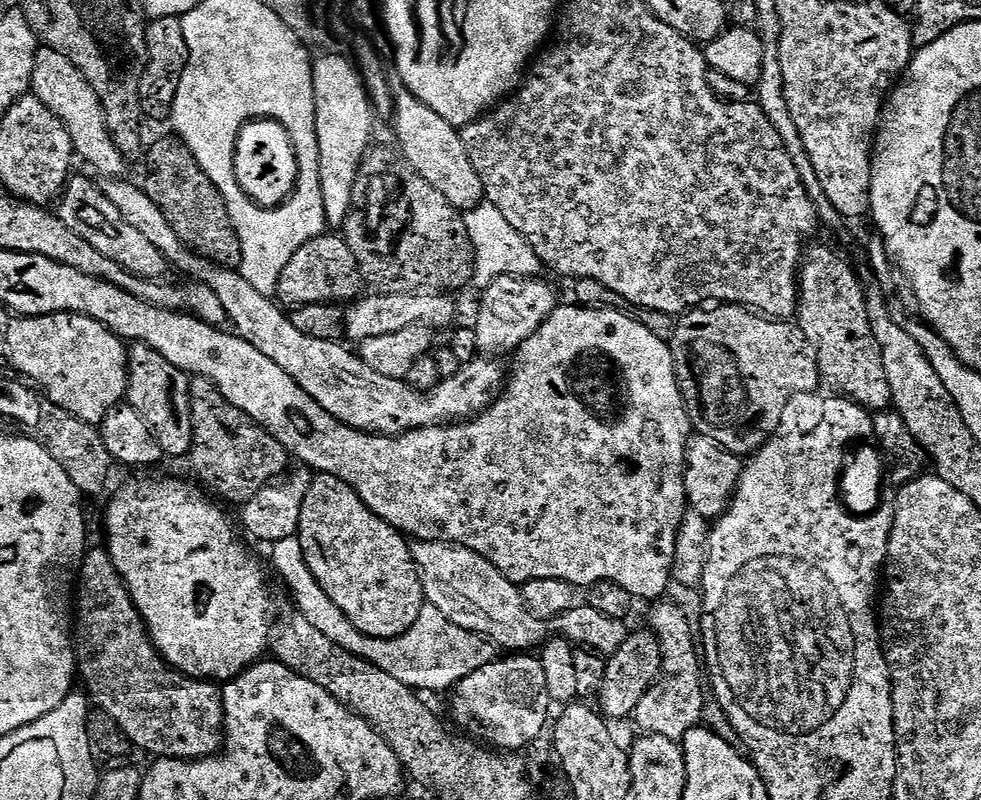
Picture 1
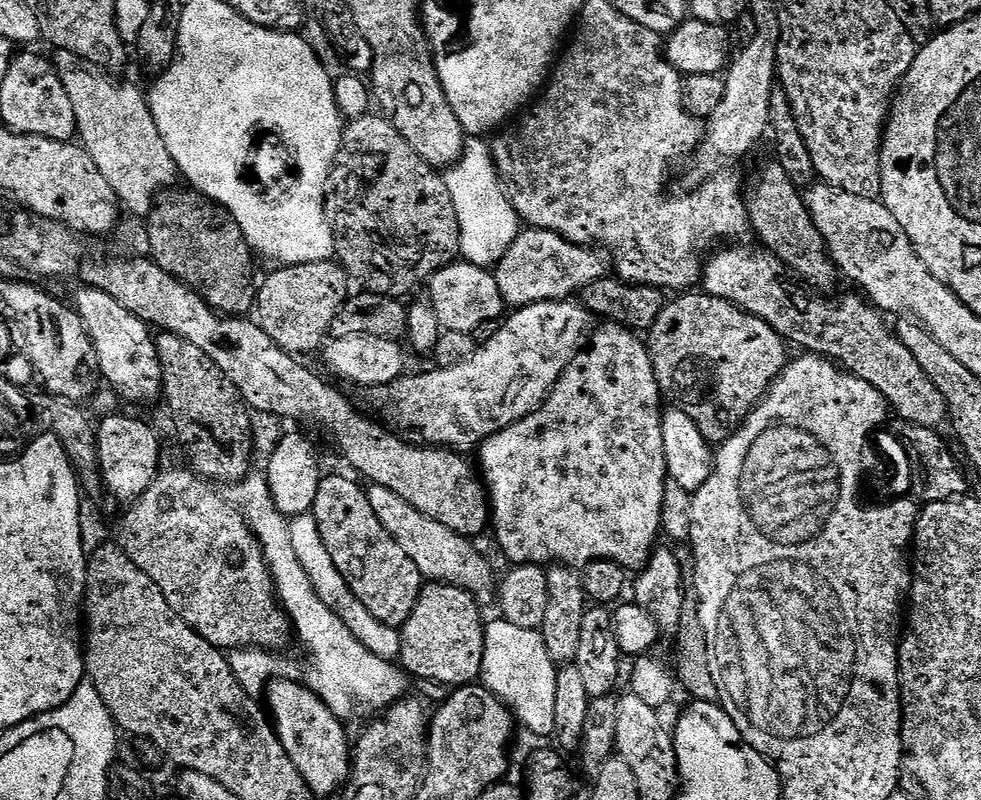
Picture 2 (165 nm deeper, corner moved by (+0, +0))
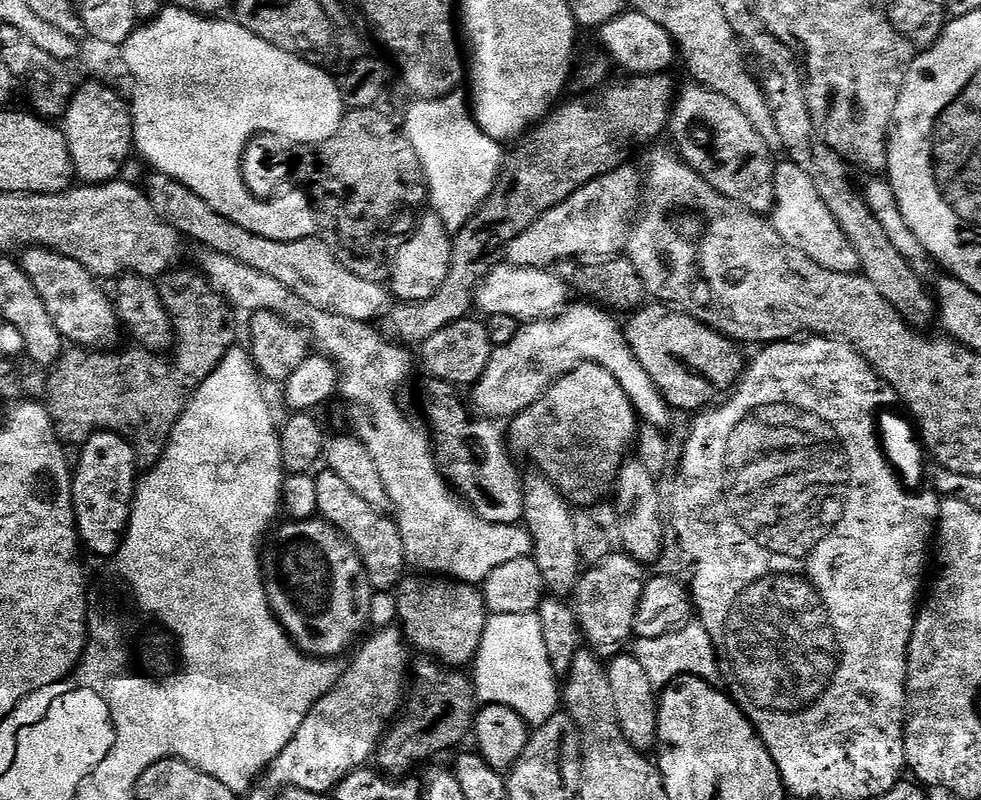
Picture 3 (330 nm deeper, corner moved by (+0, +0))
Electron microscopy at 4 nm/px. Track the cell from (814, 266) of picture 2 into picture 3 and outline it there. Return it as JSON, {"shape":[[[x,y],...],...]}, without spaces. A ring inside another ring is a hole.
{"shape":[[[691,87],[679,93],[668,122],[668,132],[680,147],[680,159],[714,186],[718,194],[740,204],[746,211],[771,213],[776,205],[774,154],[730,98],[722,98],[722,94],[714,94],[709,88]]]}

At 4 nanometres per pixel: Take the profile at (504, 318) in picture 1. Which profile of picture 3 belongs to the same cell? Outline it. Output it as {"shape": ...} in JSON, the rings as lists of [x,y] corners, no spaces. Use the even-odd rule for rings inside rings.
{"shape":[[[621,166],[613,168],[579,188],[566,202],[554,206],[536,217],[530,230],[522,230],[508,247],[507,263],[514,268],[537,268],[548,270],[564,260],[583,261],[585,258],[616,258],[627,249],[628,235],[632,233],[634,217],[642,204],[642,176],[639,171]]]}

